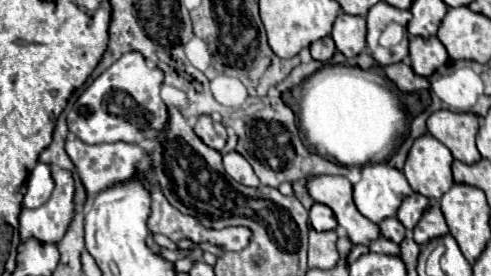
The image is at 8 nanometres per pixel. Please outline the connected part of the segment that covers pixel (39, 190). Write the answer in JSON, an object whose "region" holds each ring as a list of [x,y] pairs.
{"region":[[[37,164],[35,170],[31,172],[29,176],[29,182],[27,182],[27,192],[23,196],[23,202],[21,206],[23,208],[39,208],[49,196],[51,196],[51,190],[53,190],[53,178],[51,178],[51,170],[47,164]]]}

